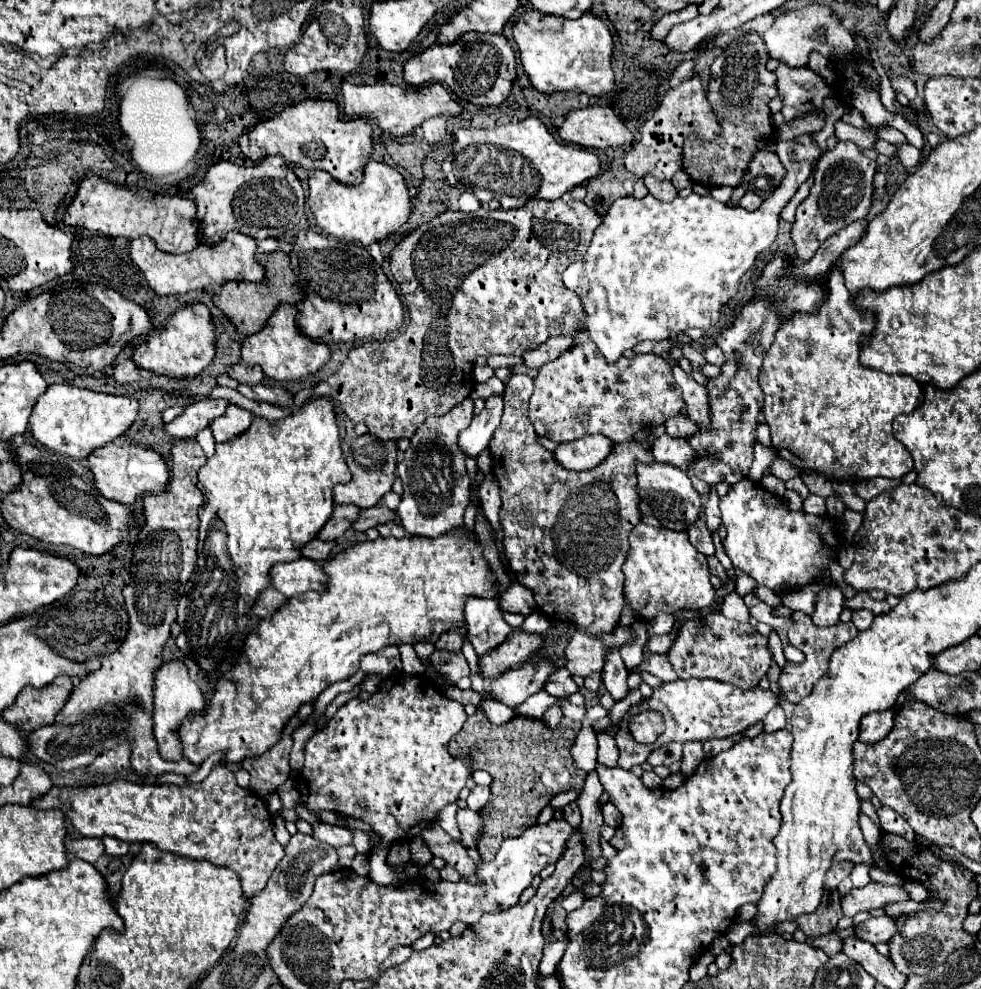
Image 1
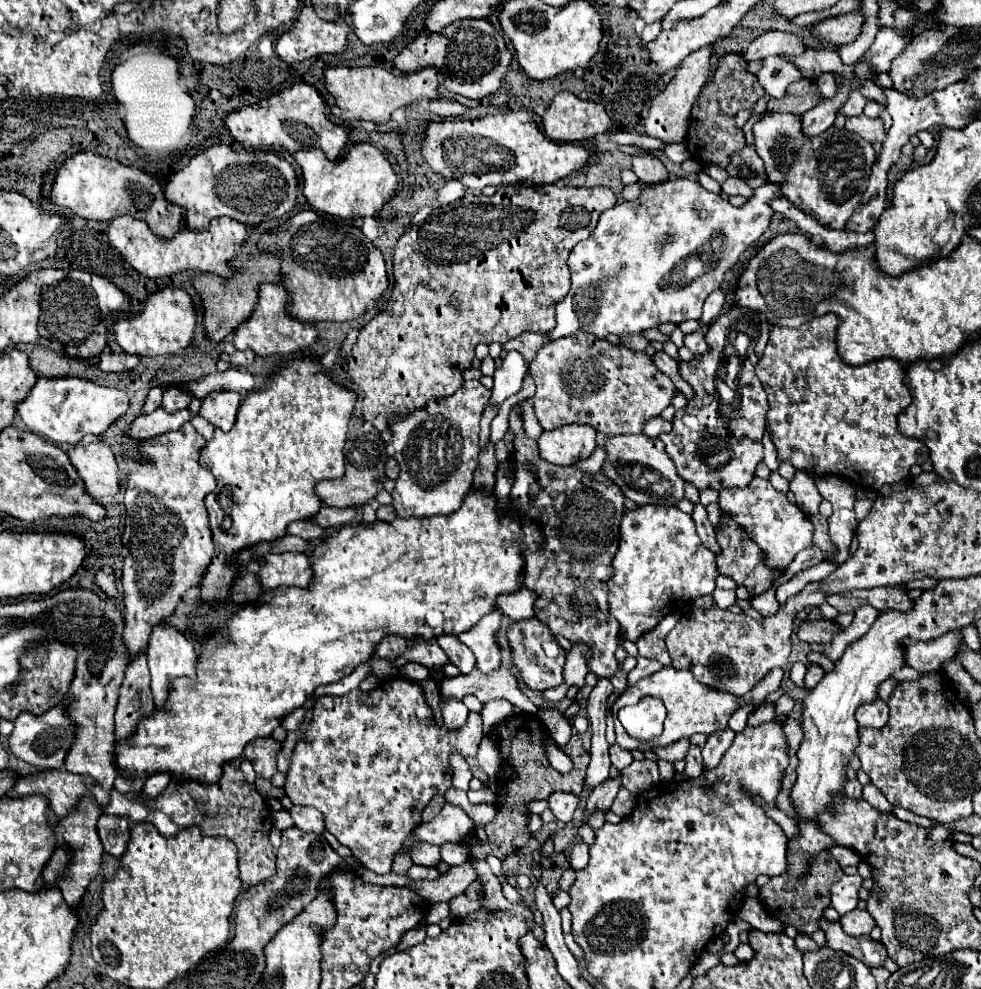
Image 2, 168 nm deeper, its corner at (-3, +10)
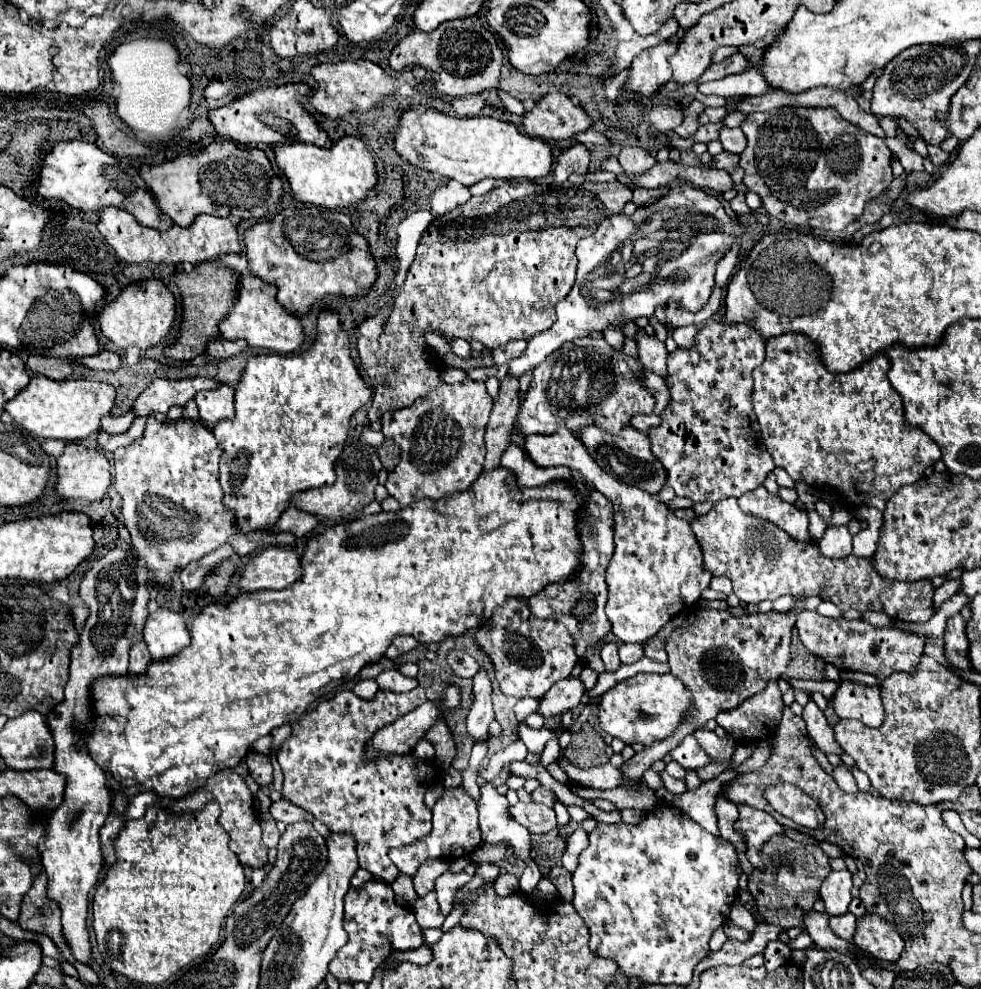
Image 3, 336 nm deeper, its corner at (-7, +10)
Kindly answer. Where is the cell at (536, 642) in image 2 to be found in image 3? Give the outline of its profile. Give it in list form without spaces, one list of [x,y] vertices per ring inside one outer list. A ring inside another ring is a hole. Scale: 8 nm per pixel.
[[[507,598],[491,620],[477,630],[475,642],[491,658],[501,694],[513,698],[541,698],[557,680],[567,678],[577,664],[575,638],[569,630],[555,618],[535,618],[523,598]]]

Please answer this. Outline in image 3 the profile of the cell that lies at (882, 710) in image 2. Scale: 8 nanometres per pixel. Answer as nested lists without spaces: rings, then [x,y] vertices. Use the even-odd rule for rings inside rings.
[[[839,680],[831,702],[839,718],[855,718],[871,728],[883,724],[885,710],[877,684],[869,686],[859,680]]]

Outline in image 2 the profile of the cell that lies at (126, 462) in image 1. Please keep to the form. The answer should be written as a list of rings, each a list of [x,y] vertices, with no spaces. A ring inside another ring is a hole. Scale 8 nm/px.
[[[95,440],[85,446],[77,444],[67,452],[67,456],[79,470],[79,476],[87,486],[87,494],[93,498],[115,496],[121,490],[119,462],[103,440]]]

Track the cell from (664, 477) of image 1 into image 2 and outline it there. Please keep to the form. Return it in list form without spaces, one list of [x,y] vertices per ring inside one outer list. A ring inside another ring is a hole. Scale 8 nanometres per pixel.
[[[619,434],[613,438],[605,438],[607,460],[603,464],[603,472],[619,484],[623,494],[637,502],[645,504],[663,504],[675,506],[685,498],[685,480],[679,476],[673,460],[667,456],[667,450],[661,440],[647,438],[645,434]]]

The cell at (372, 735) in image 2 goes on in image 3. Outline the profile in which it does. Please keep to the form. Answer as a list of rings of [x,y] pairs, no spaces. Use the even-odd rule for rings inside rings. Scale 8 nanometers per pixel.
[[[415,688],[411,692],[385,692],[379,690],[371,700],[363,700],[355,696],[351,690],[337,692],[331,698],[325,698],[319,702],[319,706],[311,712],[307,712],[299,722],[293,724],[293,732],[289,740],[285,740],[277,750],[277,762],[283,770],[285,784],[283,784],[283,796],[303,808],[305,812],[313,814],[313,818],[321,820],[331,832],[349,832],[357,838],[357,856],[359,866],[377,878],[391,884],[399,870],[387,856],[391,848],[403,848],[409,844],[419,842],[431,832],[431,810],[425,806],[423,796],[425,790],[439,782],[441,768],[421,768],[421,764],[409,764],[417,762],[413,756],[391,756],[391,758],[377,758],[367,760],[367,742],[375,730],[395,722],[399,716],[415,710],[419,704],[423,704],[425,690]]]

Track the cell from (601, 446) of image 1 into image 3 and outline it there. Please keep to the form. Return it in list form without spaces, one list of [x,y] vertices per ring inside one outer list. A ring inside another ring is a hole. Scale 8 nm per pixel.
[[[559,428],[549,436],[527,436],[523,450],[541,468],[567,466],[577,470],[591,488],[611,500],[615,510],[615,554],[607,568],[607,616],[613,624],[611,632],[621,642],[645,642],[653,638],[673,616],[699,600],[701,590],[709,586],[711,574],[701,568],[703,554],[687,520],[677,518],[663,502],[645,490],[615,482],[613,476],[593,462],[587,448],[567,428]]]

